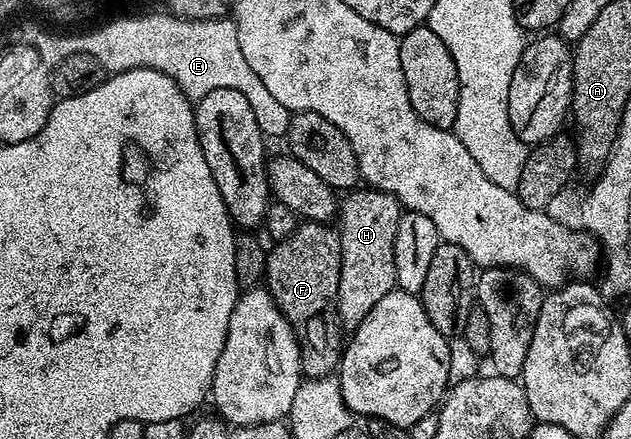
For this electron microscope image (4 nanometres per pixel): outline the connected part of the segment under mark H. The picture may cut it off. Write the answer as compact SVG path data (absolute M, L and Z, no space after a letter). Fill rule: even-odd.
M352 189L342 196L337 207L337 230L341 241L341 281L337 285L337 313L344 332L354 331L365 317L369 317L369 309L385 297L385 293L396 290L395 262L393 261L393 241L397 241L397 225L401 208L399 202L389 193L374 189Z

